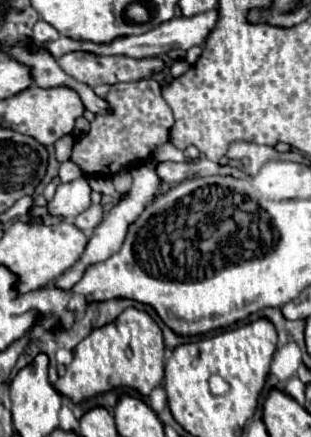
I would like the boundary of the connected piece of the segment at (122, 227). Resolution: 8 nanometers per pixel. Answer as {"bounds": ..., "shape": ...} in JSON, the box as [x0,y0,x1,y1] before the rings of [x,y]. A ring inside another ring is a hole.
{"bounds":[53,166,161,290],"shape":[[[139,166],[139,168],[133,168],[133,170],[131,170],[131,176],[133,176],[133,188],[131,188],[127,194],[121,194],[121,196],[119,196],[119,202],[105,214],[105,218],[101,220],[101,224],[93,228],[93,232],[91,232],[91,236],[89,236],[89,240],[87,240],[87,246],[85,246],[83,254],[79,256],[79,260],[77,260],[67,272],[63,272],[57,280],[53,280],[53,286],[55,286],[55,288],[71,290],[71,288],[83,278],[83,274],[85,274],[85,270],[87,270],[89,266],[93,266],[93,264],[97,264],[97,262],[103,262],[103,260],[107,260],[109,256],[113,256],[115,252],[119,252],[119,248],[121,248],[121,244],[123,244],[123,240],[125,240],[125,234],[127,234],[129,226],[141,216],[141,212],[143,212],[149,204],[153,204],[157,192],[161,190],[161,178],[159,178],[157,170],[155,170],[155,168],[149,168],[149,166]]]}

